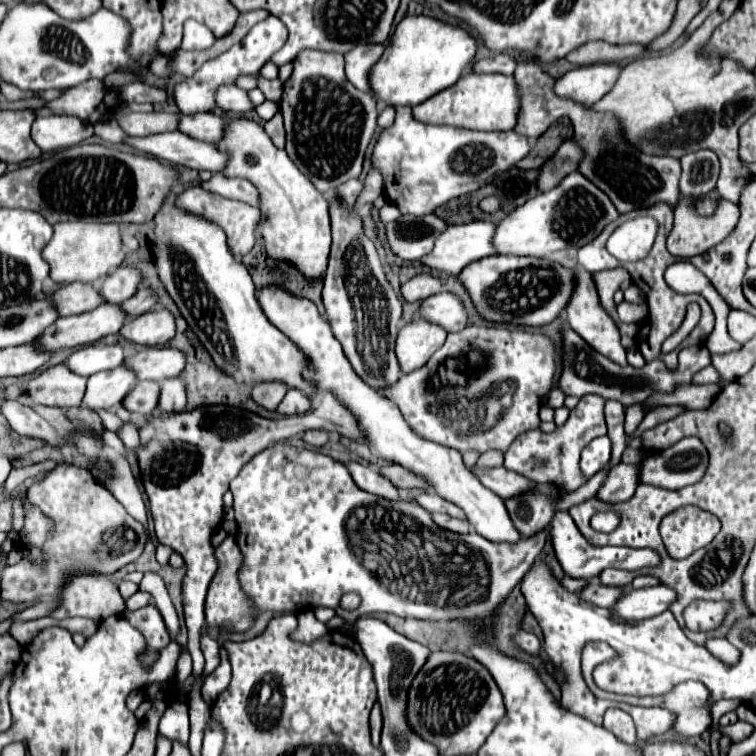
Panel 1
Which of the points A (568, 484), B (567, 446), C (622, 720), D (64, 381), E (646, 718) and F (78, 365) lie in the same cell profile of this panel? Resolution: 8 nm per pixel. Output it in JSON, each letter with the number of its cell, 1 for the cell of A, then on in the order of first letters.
{"A":1,"B":1,"C":2,"D":3,"E":4,"F":5}

